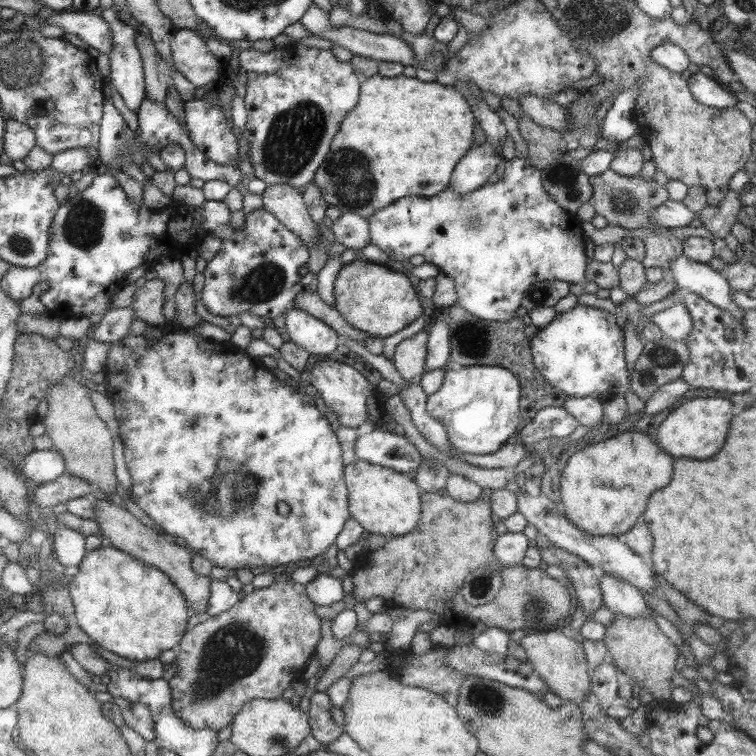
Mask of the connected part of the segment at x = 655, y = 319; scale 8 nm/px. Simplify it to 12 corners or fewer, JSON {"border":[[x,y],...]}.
{"border":[[684,302],[654,313],[650,323],[669,340],[691,332]]}

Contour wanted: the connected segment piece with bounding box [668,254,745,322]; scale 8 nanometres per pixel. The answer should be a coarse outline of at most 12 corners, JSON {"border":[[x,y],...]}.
{"border":[[673,257],[668,269],[678,288],[700,296],[741,322],[722,272]]}

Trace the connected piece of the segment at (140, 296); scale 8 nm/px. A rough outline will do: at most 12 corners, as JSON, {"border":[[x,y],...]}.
{"border":[[157,277],[135,290],[135,319],[162,327],[164,282]]}

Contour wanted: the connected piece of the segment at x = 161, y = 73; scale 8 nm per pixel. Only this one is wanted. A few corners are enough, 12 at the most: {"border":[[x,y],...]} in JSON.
{"border":[[136,32],[144,90],[163,103],[172,84],[167,61],[149,35]]}

